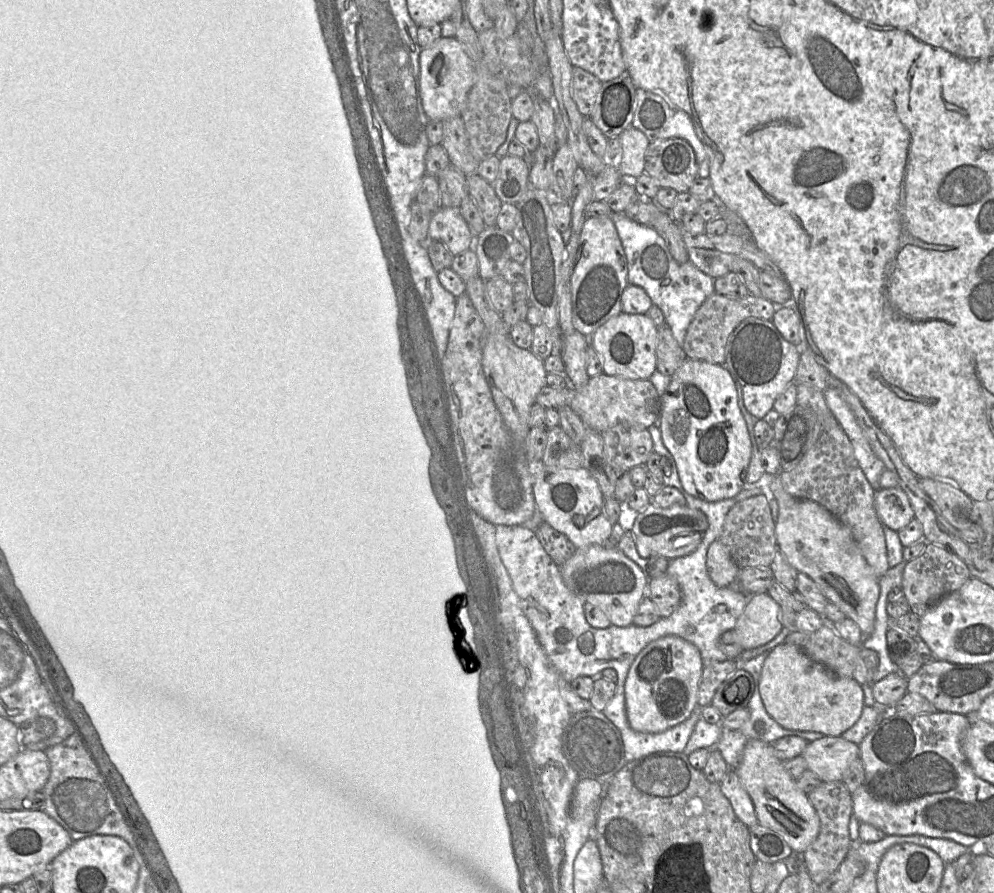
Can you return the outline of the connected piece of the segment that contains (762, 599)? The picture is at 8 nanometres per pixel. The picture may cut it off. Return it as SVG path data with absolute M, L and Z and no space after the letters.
M759 593L750 597L733 630L743 652L769 643L783 627L779 605L768 593Z

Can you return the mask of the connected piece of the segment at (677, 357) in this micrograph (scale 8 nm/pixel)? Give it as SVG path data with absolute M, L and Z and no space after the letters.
M667 324L658 328L656 355L657 370L668 376L672 376L687 358Z

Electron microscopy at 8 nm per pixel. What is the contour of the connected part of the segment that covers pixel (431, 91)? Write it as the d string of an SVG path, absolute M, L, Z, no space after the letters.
M440 37L430 46L422 48L419 65L420 96L428 118L444 121L460 116L475 81L475 68L456 37Z

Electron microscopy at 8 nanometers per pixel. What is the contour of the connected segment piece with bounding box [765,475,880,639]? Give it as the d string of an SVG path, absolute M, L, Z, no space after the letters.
M778 475L765 486L766 496L767 493L773 493L778 502L775 535L778 548L789 564L798 572L807 574L829 602L837 605L848 618L857 623L863 639L871 635L880 595L879 578L863 556L851 530L820 504L788 494Z

